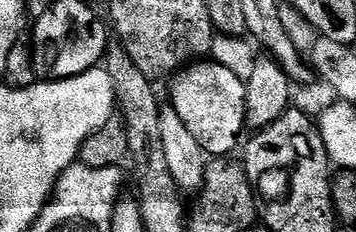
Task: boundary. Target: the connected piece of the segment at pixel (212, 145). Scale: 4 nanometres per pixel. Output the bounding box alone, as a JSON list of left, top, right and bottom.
[169,60,247,156]

